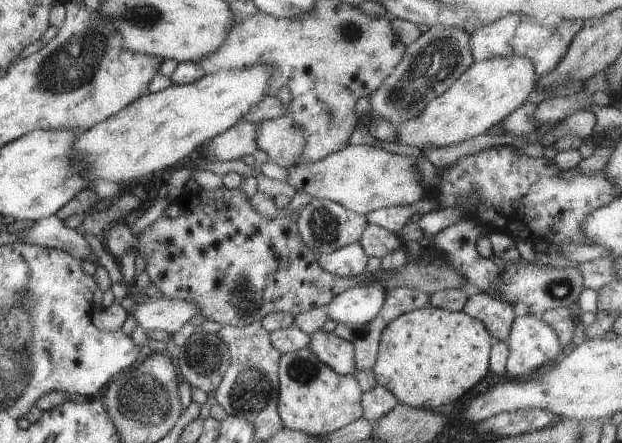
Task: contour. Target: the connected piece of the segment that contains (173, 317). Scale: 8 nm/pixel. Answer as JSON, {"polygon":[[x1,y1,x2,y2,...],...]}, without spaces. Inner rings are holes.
{"polygon":[[148,299,147,303,128,303,124,305,129,315,144,331,160,329,168,335,176,333,195,314,199,307,193,301,183,299]]}

